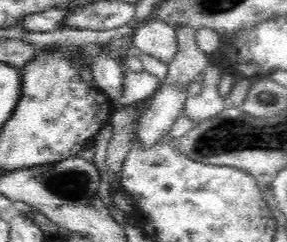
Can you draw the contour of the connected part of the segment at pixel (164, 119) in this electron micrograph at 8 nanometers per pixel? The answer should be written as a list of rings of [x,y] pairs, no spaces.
[[[175,27],[177,36],[177,52],[173,60],[168,63],[168,72],[166,77],[161,80],[162,83],[158,86],[157,92],[152,97],[149,108],[146,108],[140,119],[138,120],[138,131],[136,138],[144,148],[153,148],[155,144],[159,144],[159,140],[163,138],[163,134],[168,132],[173,126],[178,116],[184,112],[185,102],[190,97],[187,91],[187,86],[190,82],[195,81],[199,74],[212,64],[213,58],[209,54],[203,53],[197,45],[196,35],[197,31],[187,29],[187,27]]]

